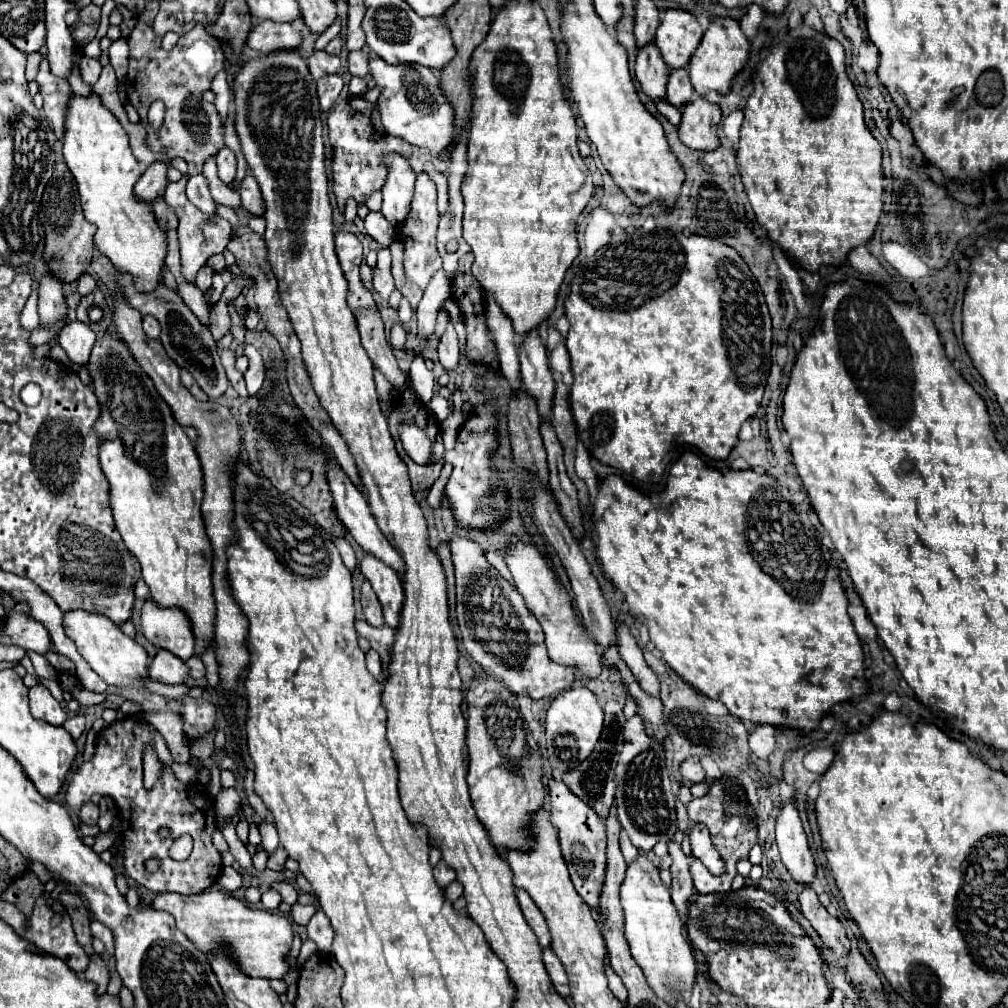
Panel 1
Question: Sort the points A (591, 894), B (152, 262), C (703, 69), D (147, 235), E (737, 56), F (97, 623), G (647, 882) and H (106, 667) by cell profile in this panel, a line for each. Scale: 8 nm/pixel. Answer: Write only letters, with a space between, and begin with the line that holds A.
A
B D
C E
F H
G

